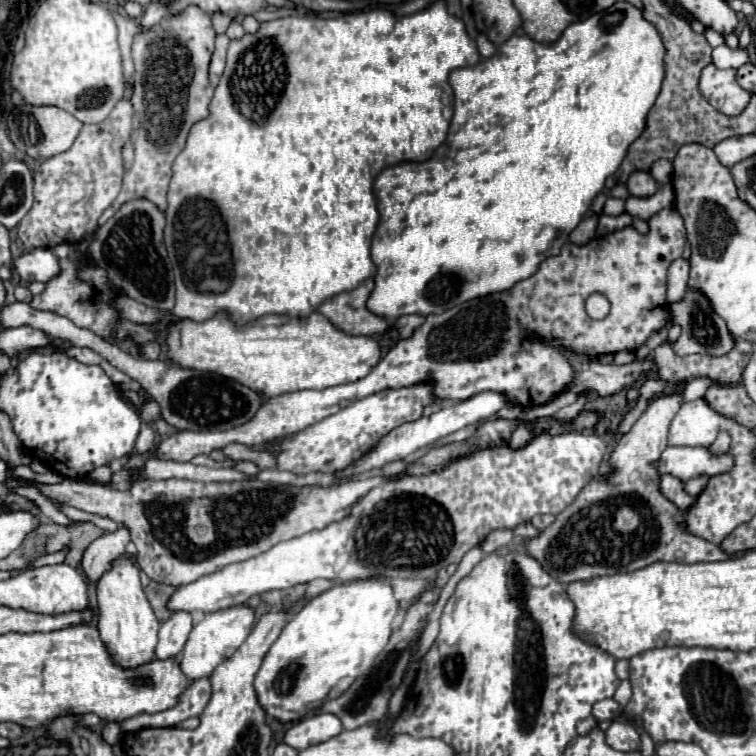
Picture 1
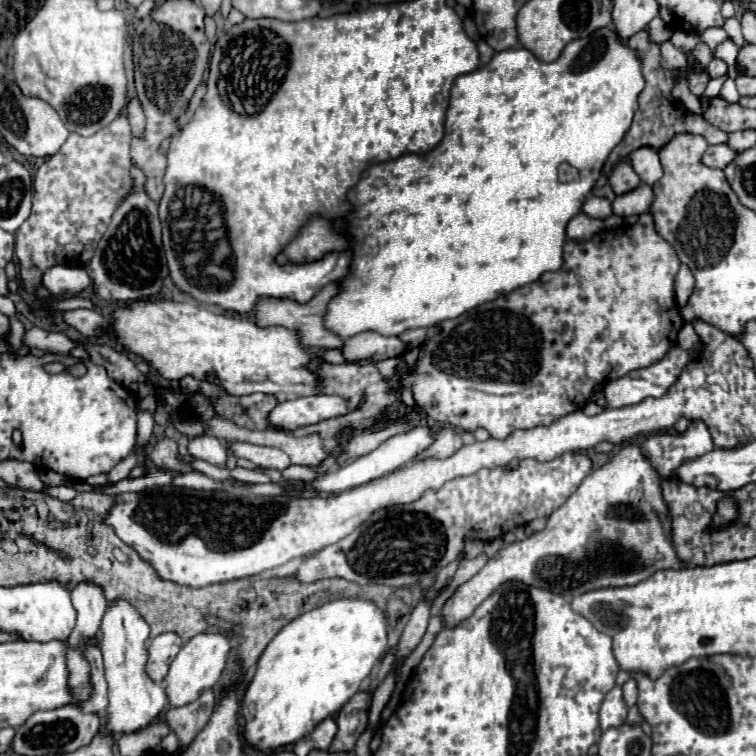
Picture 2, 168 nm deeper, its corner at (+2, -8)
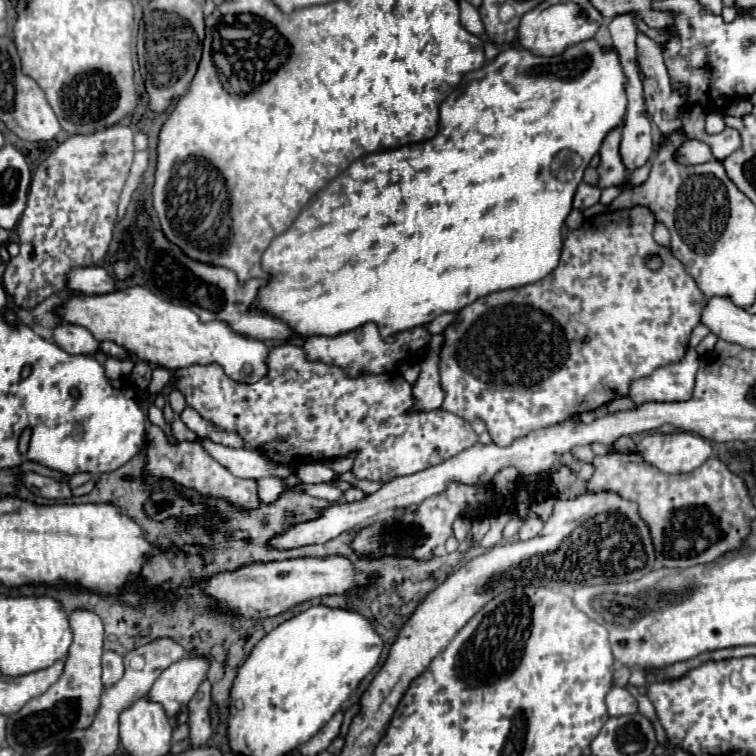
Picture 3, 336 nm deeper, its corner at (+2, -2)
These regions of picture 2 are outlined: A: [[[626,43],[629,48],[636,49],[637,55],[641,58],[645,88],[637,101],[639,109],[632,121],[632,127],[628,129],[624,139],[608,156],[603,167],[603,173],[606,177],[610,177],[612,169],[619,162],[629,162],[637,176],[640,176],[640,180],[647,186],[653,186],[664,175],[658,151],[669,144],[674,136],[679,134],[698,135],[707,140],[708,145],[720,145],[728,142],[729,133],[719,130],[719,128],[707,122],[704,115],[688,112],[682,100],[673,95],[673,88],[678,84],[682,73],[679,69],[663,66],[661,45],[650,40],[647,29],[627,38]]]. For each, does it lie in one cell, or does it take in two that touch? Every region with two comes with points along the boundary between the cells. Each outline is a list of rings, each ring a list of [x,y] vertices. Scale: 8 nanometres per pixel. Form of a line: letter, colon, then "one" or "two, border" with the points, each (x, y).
A: two, border (657, 151), (649, 146), (637, 148), (628, 157), (630, 162)

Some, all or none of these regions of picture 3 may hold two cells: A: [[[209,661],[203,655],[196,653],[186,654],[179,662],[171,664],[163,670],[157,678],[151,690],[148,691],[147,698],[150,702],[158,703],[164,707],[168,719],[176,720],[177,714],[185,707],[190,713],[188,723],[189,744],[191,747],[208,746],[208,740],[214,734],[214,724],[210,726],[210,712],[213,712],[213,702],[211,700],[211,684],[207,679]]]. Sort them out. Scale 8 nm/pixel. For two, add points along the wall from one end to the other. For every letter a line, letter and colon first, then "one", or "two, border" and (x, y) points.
A: two, border (206, 679), (199, 684), (186, 707)

